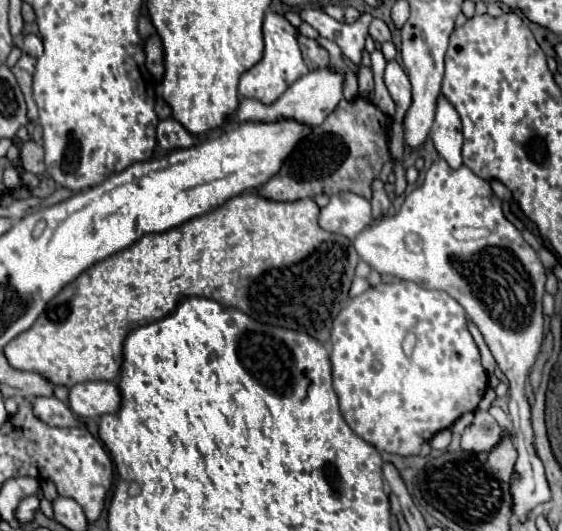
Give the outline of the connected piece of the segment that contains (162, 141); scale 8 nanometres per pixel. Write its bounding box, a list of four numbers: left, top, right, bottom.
[157,118,201,152]

